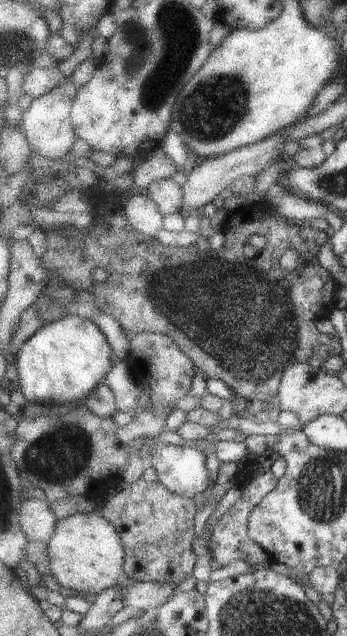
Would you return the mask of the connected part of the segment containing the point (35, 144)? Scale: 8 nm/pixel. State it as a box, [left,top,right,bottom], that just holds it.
[22,77,79,161]

